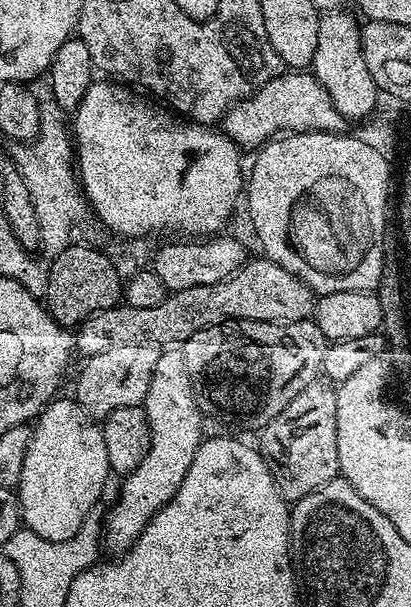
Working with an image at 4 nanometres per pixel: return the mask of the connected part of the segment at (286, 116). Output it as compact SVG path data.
M297 69L290 70L288 73L278 73L274 79L263 84L254 95L248 95L245 99L239 100L234 107L230 107L225 112L223 116L224 123L223 134L241 149L246 149L245 147L260 149L269 140L278 138L282 133L296 133L299 131L336 131L341 133L347 127L347 120L339 113L339 109L335 109L327 89L323 89L321 82L313 74L302 73Z

